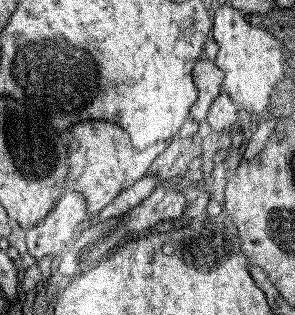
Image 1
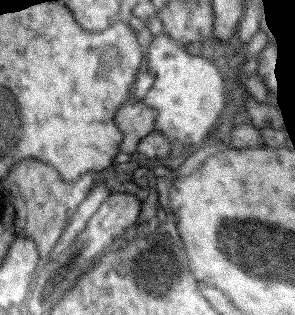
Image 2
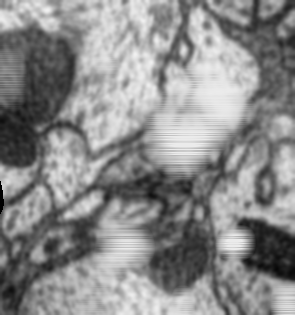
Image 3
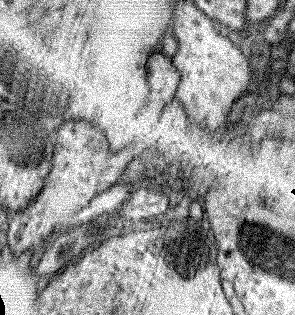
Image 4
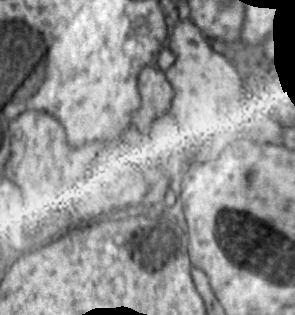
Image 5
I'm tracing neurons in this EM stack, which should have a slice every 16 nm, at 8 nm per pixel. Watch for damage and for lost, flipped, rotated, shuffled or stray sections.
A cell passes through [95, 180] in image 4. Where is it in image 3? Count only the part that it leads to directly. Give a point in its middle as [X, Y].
[66, 169]

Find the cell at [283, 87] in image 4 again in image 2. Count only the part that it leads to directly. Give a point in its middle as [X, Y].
[254, 86]

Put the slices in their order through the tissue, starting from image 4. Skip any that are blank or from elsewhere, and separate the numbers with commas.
4, 3, 1, 5, 2

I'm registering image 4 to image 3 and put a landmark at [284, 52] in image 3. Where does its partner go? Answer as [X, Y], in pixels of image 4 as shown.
[273, 53]

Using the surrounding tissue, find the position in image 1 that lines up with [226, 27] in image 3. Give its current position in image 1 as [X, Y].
[249, 18]

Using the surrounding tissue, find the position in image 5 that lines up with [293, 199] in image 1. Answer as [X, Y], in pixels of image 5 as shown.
[244, 202]

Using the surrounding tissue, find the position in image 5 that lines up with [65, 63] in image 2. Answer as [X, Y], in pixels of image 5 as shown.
[102, 18]

